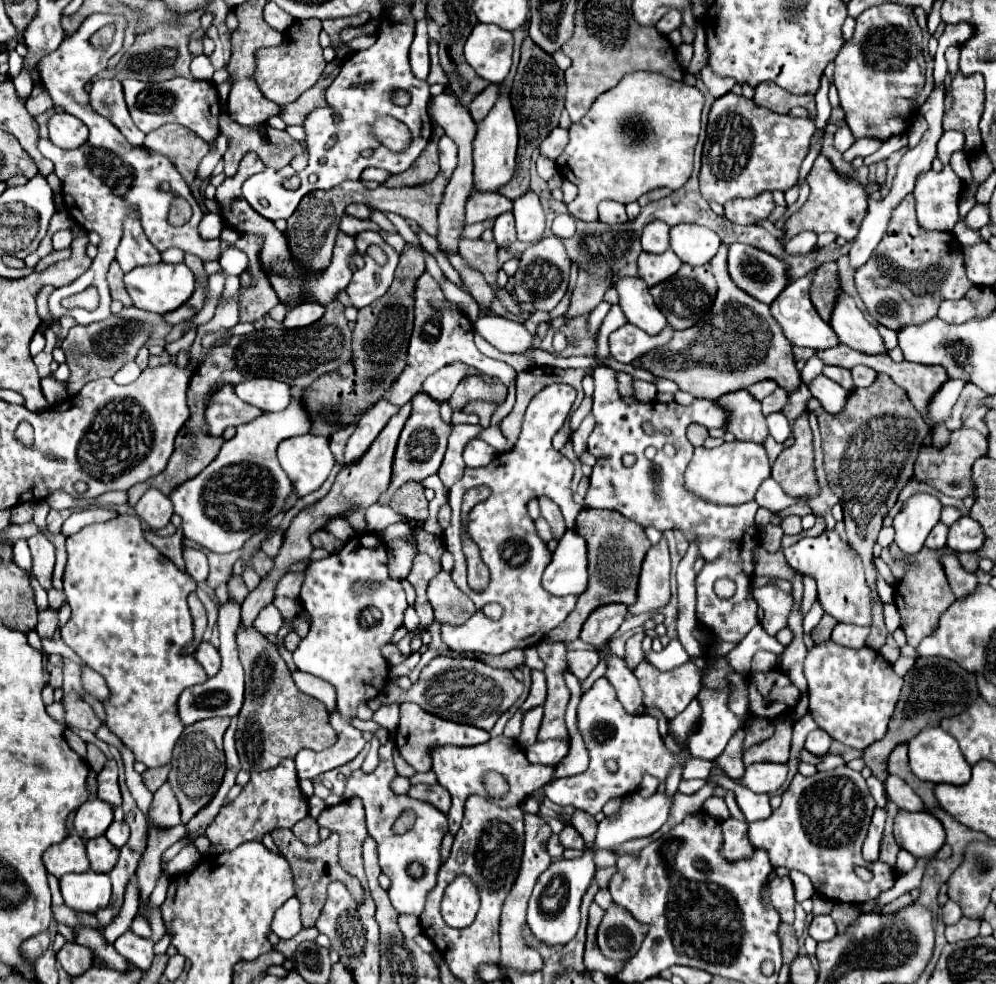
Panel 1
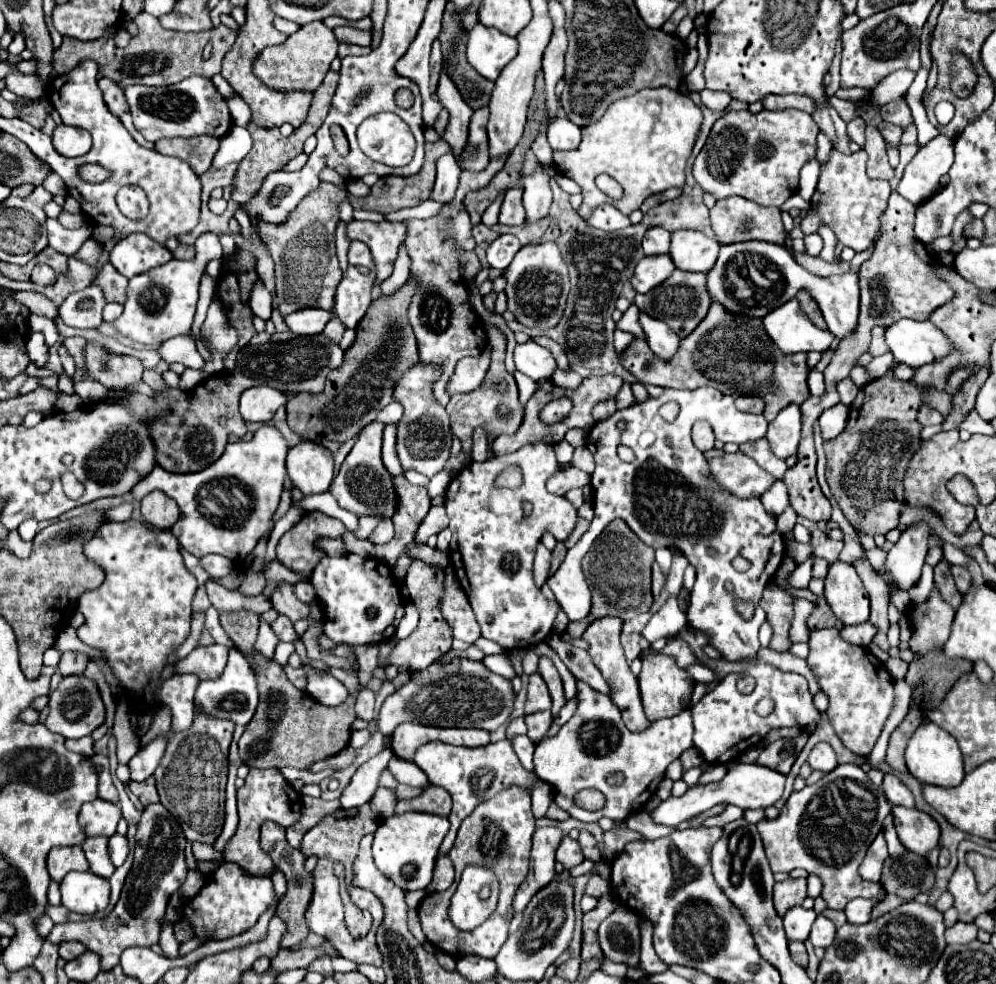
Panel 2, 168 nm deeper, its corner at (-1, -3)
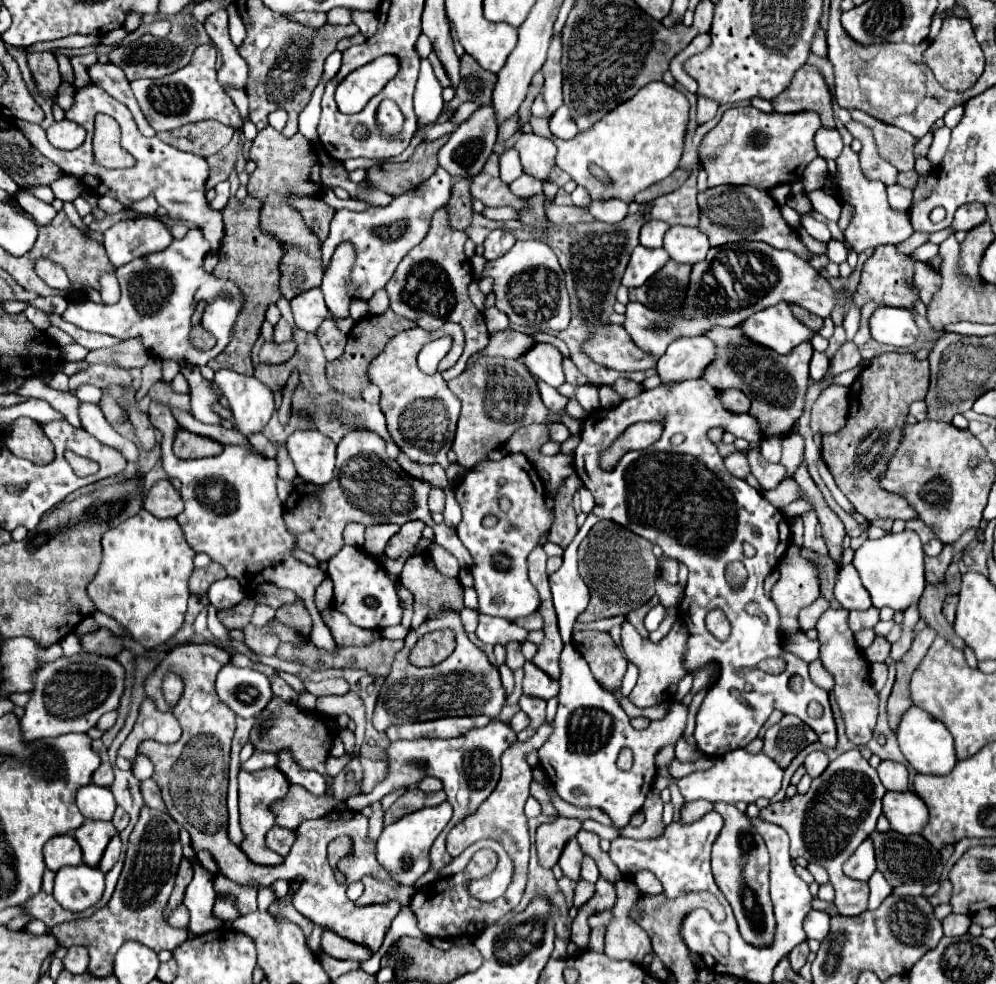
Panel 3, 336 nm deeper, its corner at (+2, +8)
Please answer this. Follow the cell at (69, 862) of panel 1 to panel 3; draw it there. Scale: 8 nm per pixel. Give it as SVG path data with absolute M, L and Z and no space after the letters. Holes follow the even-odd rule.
M56 835L48 839L44 845L44 861L50 871L58 871L66 865L80 865L82 863L82 849L76 839L68 835Z

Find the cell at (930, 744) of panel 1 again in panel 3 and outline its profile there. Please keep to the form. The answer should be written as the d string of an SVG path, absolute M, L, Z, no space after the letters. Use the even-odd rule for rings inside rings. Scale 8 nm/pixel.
M910 707L908 713L902 715L900 725L896 729L900 751L904 753L906 761L918 771L918 773L930 773L930 775L948 775L952 767L956 765L956 751L950 731L944 723L936 721L930 713L922 711L920 707Z

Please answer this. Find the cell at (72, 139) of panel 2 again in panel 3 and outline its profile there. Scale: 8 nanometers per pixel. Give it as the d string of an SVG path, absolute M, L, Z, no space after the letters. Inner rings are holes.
M58 121L58 123L52 123L48 129L46 129L46 135L48 135L48 141L58 147L58 149L76 149L84 143L84 137L86 137L86 131L84 127L76 125L74 121Z

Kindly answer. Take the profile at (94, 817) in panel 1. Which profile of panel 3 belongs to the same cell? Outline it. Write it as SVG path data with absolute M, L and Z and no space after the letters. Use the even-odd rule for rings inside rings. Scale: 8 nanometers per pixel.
M94 783L78 789L76 803L78 803L78 809L84 815L84 819L110 821L114 815L114 809L116 809L112 791L108 787L100 787Z

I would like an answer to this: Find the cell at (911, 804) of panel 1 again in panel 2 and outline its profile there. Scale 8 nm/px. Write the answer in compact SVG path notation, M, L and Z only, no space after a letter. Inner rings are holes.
M885 774L883 778L883 790L885 790L885 796L891 804L895 806L905 806L905 808L915 808L915 800L913 800L913 794L911 790L899 780L899 776L895 774Z

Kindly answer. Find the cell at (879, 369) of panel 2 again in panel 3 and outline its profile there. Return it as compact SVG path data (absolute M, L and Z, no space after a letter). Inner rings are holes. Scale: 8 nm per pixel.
M854 367L852 371L846 371L846 373L842 373L842 375L836 375L832 383L838 383L838 385L844 385L844 387L850 387L850 385L854 383L854 379L860 375L860 371L862 371L862 367Z

